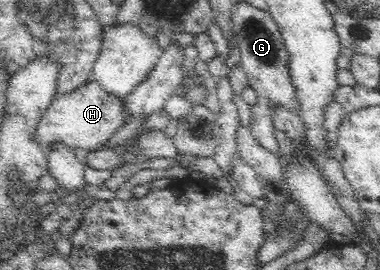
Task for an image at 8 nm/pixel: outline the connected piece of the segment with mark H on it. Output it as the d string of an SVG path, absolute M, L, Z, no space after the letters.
M92 79L71 93L52 99L37 127L36 140L45 149L53 144L53 140L62 140L71 149L95 151L103 148L101 143L125 124L125 118L127 115L125 111L121 111L121 99L105 93Z

